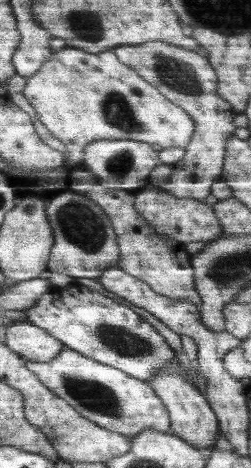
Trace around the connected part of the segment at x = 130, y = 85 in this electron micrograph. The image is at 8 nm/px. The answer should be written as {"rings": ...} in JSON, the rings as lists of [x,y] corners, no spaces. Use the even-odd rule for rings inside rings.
{"rings":[[[68,46],[61,51],[54,53],[53,58],[48,63],[45,63],[45,66],[39,70],[39,73],[29,78],[24,94],[39,112],[43,124],[46,127],[49,127],[49,130],[56,137],[63,140],[63,143],[67,144],[67,148],[69,148],[69,155],[66,156],[66,163],[69,164],[83,165],[87,147],[89,147],[93,141],[99,141],[99,139],[133,139],[137,141],[144,141],[145,143],[150,143],[151,145],[160,145],[164,149],[172,147],[185,148],[188,143],[192,141],[192,137],[196,132],[196,121],[194,121],[191,116],[189,116],[189,113],[181,107],[181,104],[173,102],[173,100],[169,99],[164,92],[159,91],[157,86],[149,83],[149,80],[145,79],[145,77],[137,70],[131,68],[128,64],[123,63],[123,61],[120,61],[120,58],[116,55],[114,50],[102,52],[101,54],[93,54],[92,52]]]}

